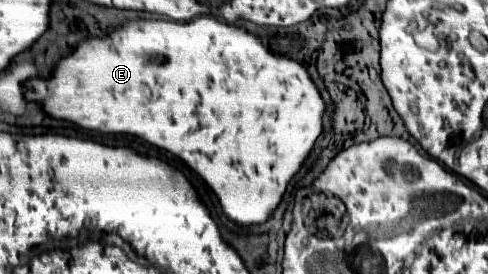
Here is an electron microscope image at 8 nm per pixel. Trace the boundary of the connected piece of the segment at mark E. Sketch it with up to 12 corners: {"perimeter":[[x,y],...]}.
{"perimeter":[[212,17],[138,19],[26,83],[262,223],[320,135],[306,69]]}

